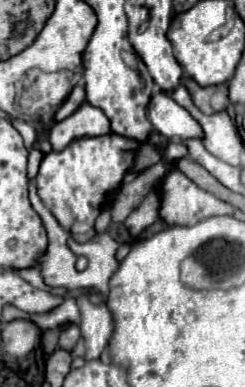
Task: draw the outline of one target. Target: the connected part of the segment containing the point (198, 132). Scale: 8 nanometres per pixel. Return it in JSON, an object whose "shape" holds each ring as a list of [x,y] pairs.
{"shape":[[[157,91],[149,101],[149,121],[167,139],[203,139],[201,125],[167,93]]]}

